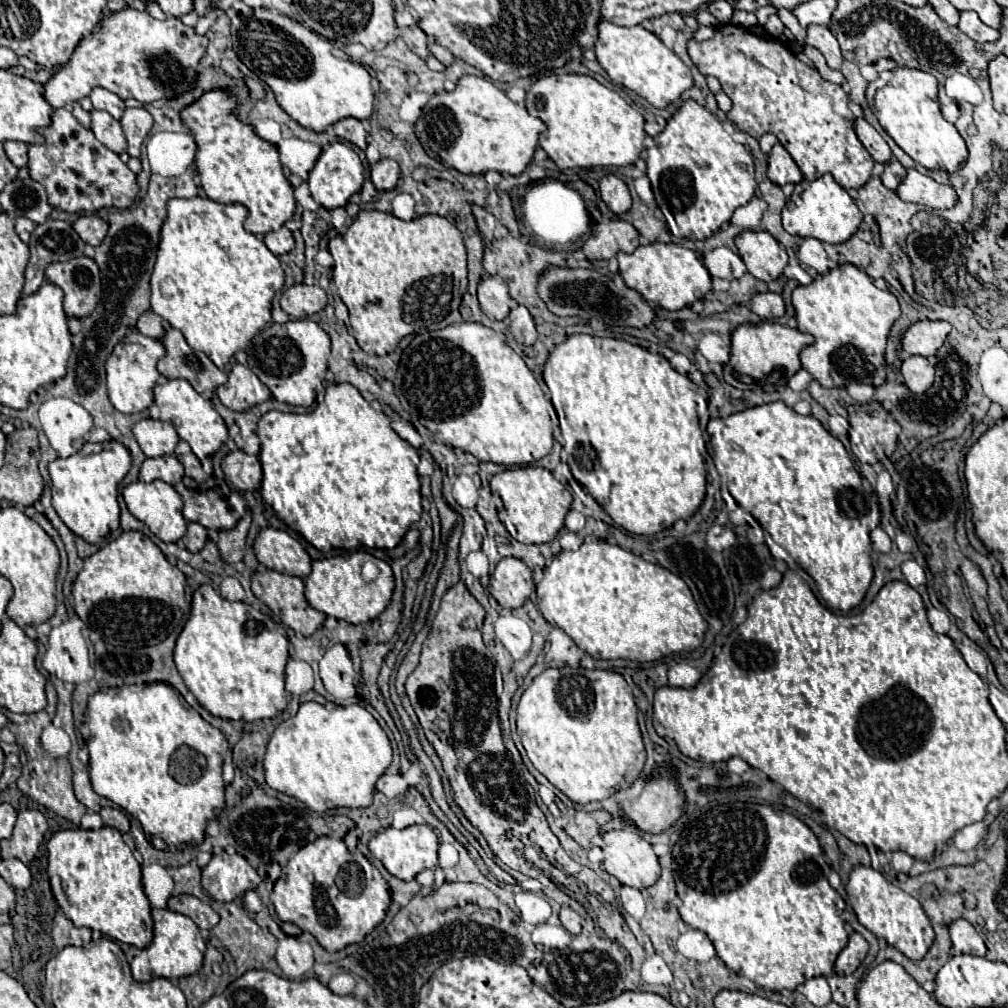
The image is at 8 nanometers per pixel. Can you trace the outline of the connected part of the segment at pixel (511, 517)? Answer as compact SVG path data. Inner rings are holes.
M516 467L496 473L490 479L490 489L497 504L498 519L509 534L523 544L541 544L552 541L564 527L564 517L570 511L572 495L542 467Z

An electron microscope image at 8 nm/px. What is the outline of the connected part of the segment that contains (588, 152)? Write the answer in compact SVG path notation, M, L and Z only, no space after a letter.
M550 75L538 79L526 99L526 109L532 117L538 117L546 123L546 131L540 135L540 147L548 153L548 157L558 165L558 169L572 167L626 167L634 165L644 149L644 117L632 109L614 89L604 87L596 79L588 75Z

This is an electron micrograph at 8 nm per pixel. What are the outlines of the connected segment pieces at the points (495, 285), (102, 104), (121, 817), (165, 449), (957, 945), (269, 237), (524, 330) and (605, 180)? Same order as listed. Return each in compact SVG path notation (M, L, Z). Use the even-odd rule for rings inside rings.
M486 277L478 285L478 301L480 309L490 317L490 319L506 319L510 307L510 295L508 295L508 285L502 281L502 277Z
M94 87L90 93L90 99L92 99L94 109L108 111L114 119L120 119L124 113L124 101L118 95L114 95L102 87Z
M114 807L100 809L100 817L102 817L104 825L114 827L114 829L118 829L120 833L128 833L128 829L130 829L130 821L128 821L128 817L126 817L120 809L114 809Z
M142 419L134 425L134 435L146 457L162 457L174 453L180 441L176 429L160 419Z
M956 919L950 923L950 939L952 939L952 954L960 955L970 953L984 957L986 955L986 945L984 939L978 935L972 923L966 919Z
M286 225L280 227L278 231L266 233L264 243L274 255L284 255L284 253L290 253L294 249L294 237Z
M518 305L510 311L510 333L522 345L534 345L538 339L538 331L534 327L534 319L526 307Z
M606 175L600 179L600 195L606 207L616 215L626 213L632 205L632 197L626 183L616 175Z

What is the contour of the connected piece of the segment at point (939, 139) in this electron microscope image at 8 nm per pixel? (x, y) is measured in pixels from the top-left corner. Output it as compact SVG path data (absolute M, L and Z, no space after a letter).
M908 67L884 71L876 81L868 85L866 99L872 103L872 111L886 133L922 167L954 173L966 161L968 149L964 139L960 137L958 129L942 117L938 103L938 81L934 75Z

